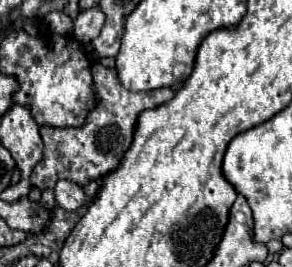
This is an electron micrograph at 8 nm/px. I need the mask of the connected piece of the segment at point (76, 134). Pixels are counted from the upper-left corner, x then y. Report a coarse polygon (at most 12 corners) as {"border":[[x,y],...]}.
{"border":[[95,62],[95,104],[77,128],[43,126],[39,190],[113,172],[137,116],[173,88],[129,92]]}

